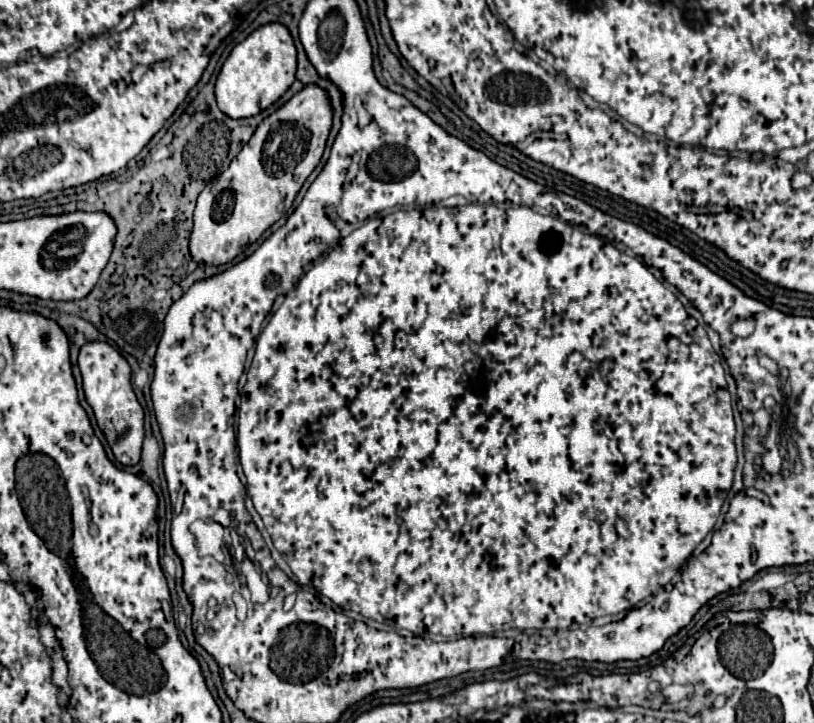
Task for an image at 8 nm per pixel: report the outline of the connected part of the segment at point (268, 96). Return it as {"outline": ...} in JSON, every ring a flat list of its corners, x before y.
{"outline":[[266,23,238,43,224,61,216,79,216,101,232,119,252,117,280,99,292,85,296,73,296,45,282,23]]}

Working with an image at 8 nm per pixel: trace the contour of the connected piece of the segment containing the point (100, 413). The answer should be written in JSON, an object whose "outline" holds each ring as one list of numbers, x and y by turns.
{"outline":[[90,341,82,347,78,355,78,367,82,373,86,401,94,409,96,423,106,435,114,457,122,465,136,465,140,461,140,449,144,439,144,411,132,389,132,373,128,361,112,345,104,341]]}

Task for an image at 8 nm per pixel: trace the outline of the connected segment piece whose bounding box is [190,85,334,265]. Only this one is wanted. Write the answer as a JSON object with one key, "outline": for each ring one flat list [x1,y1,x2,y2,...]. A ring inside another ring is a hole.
{"outline":[[306,85,292,99,288,99,288,103,284,103,272,115,262,119,252,139,232,159,230,167,214,181,210,181,198,195,198,203,194,209,194,229,190,235,190,253,196,263,208,263,208,265,228,263,238,253,242,253,246,245,254,243,272,223,276,223,292,207,296,193,300,191,306,177,316,169,316,165,322,159,326,139,332,129,332,119,334,119,334,109,330,105,328,91,318,85]]}

